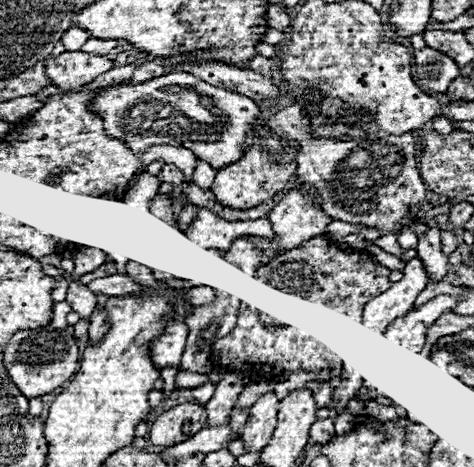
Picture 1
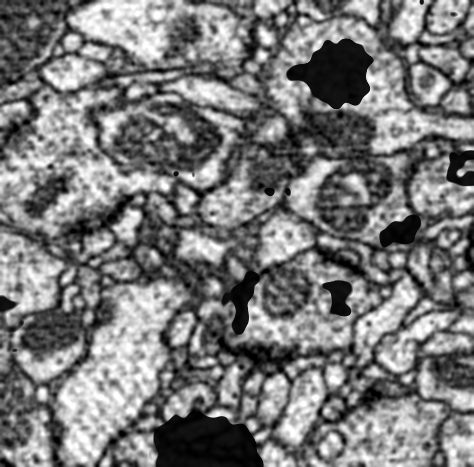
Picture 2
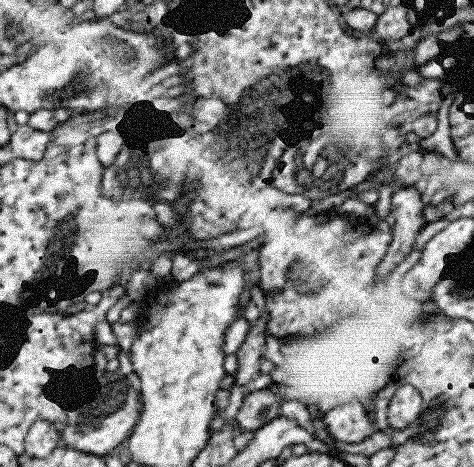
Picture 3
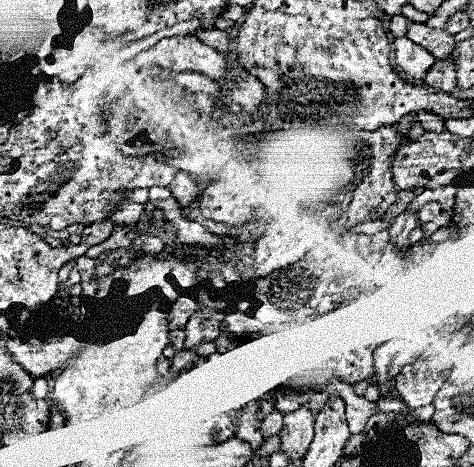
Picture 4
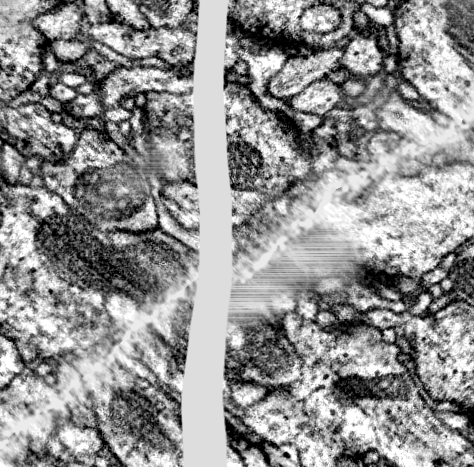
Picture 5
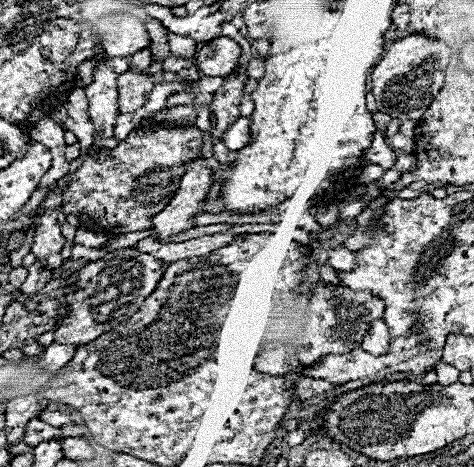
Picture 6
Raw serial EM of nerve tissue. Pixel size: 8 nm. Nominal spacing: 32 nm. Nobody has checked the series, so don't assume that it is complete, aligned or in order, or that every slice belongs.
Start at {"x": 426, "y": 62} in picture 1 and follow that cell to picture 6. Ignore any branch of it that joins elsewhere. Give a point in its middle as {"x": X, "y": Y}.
{"x": 55, "y": 417}

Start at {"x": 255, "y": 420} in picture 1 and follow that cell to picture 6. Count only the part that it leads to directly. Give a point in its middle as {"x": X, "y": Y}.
{"x": 133, "y": 86}

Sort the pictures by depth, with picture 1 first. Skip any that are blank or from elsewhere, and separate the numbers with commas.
1, 2, 4, 5, 3, 6

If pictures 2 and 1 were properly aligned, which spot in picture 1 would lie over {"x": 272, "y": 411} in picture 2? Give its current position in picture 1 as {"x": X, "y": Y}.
{"x": 261, "y": 431}

